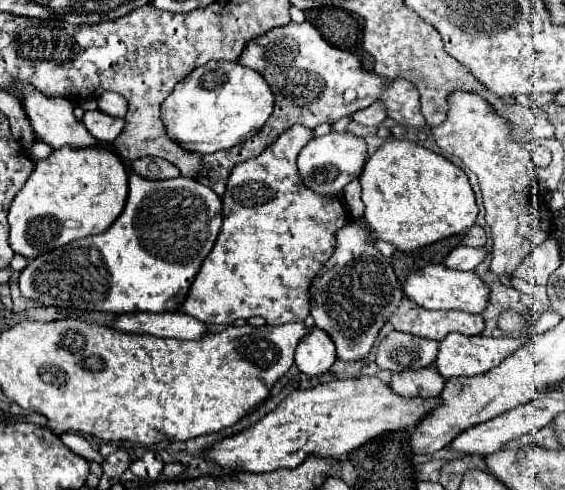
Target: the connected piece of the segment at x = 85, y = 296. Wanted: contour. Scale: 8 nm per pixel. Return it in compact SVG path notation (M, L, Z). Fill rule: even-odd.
M130 171L130 191L122 215L104 233L76 239L64 247L52 249L28 263L20 273L20 291L24 297L42 305L72 307L82 311L132 313L176 311L202 261L210 253L222 225L222 199L206 185L176 177L166 181L146 181Z

